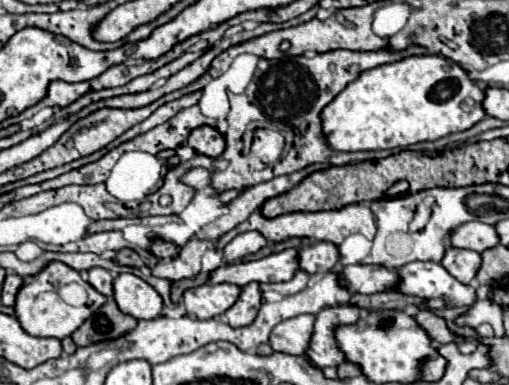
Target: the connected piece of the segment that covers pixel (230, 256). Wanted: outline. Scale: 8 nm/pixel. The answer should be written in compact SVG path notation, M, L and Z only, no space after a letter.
M259 231L241 233L241 235L237 235L237 237L225 247L225 259L227 259L229 263L239 261L239 259L245 257L245 255L257 253L257 251L263 249L265 245L267 245L267 239L265 239Z

